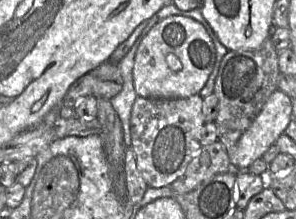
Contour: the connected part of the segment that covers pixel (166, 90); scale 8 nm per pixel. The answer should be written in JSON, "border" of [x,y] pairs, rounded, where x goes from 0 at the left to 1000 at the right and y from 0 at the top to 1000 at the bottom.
{"border":[[[571,73],[510,128],[463,228],[449,306],[456,416],[483,447],[618,452],[672,434],[726,279],[726,205],[676,100],[625,73]]]}

